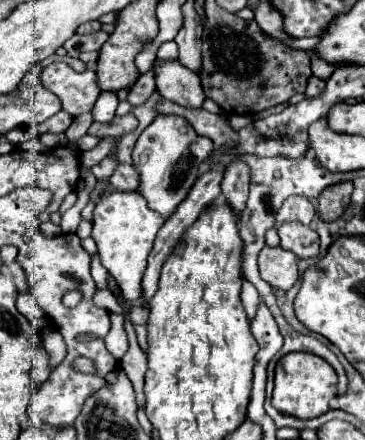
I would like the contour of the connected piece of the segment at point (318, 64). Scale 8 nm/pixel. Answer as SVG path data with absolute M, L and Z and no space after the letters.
M312 57L312 73L314 73L316 77L328 79L328 77L332 75L332 71L334 71L334 67L332 67L328 61L324 61L324 59L320 59L320 57Z

